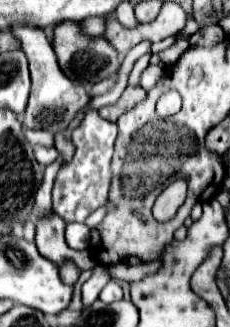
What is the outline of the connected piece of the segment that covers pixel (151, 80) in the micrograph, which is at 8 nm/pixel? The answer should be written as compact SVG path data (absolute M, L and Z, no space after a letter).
M149 65L144 70L144 74L142 74L142 84L140 84L140 86L142 86L142 88L146 88L146 90L154 88L164 73L164 67L160 67L159 65Z

